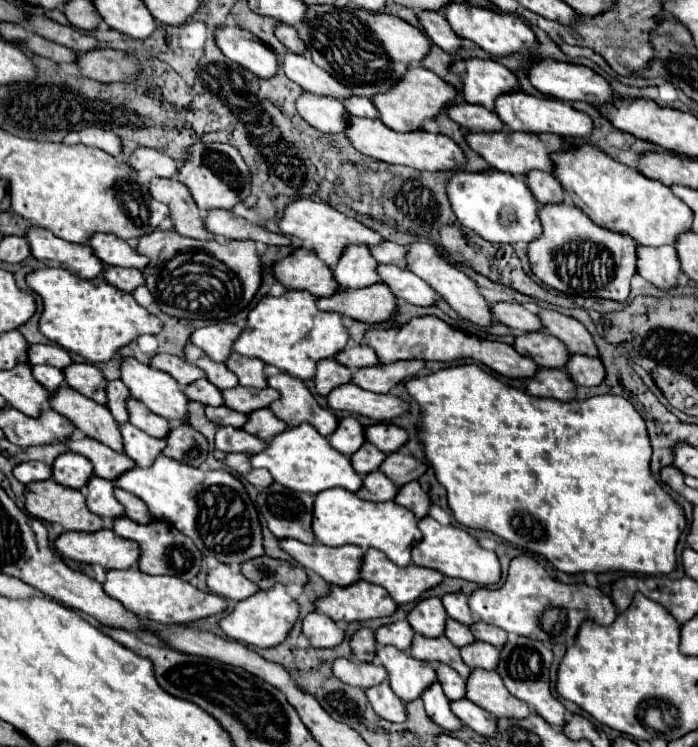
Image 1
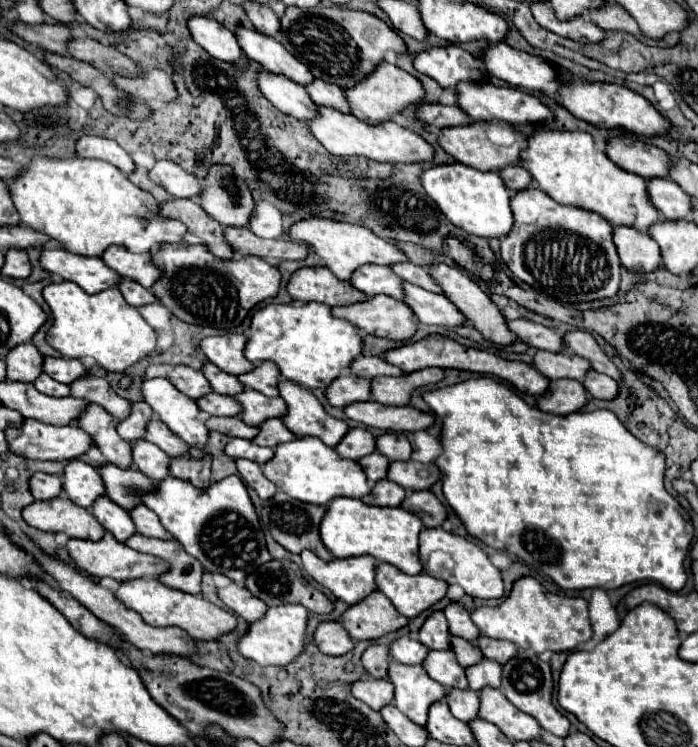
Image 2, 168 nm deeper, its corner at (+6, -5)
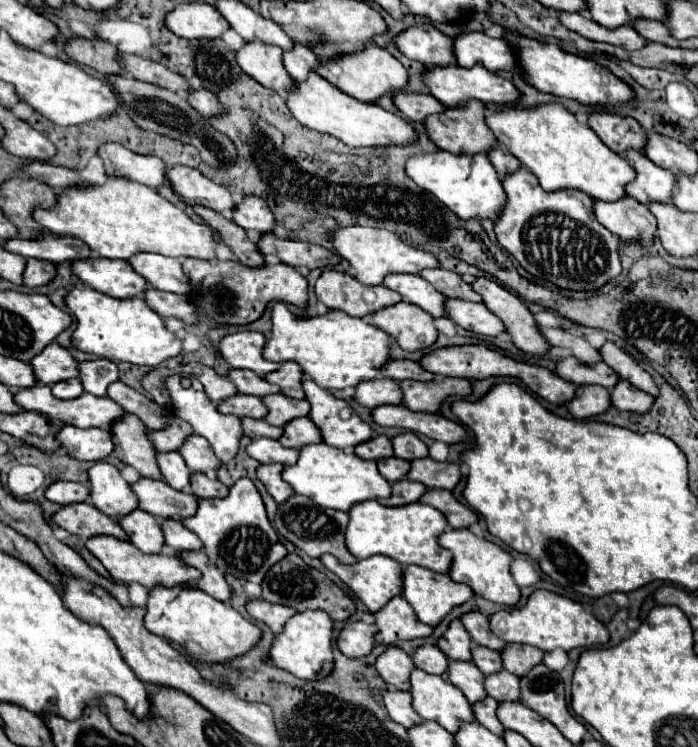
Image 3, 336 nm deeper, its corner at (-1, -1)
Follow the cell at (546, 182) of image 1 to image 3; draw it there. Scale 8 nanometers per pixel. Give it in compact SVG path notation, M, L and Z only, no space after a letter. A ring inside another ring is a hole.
M495 145L495 147L487 153L487 157L489 157L489 161L493 163L493 167L495 167L495 171L497 171L499 177L501 177L501 175L507 175L507 173L513 173L513 171L517 171L517 169L521 167L519 159L513 157L509 151L505 151L501 145Z

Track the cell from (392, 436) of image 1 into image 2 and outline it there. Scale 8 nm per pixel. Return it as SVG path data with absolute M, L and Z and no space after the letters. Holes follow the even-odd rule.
M384 433L376 439L376 449L390 461L408 461L412 447L404 433Z

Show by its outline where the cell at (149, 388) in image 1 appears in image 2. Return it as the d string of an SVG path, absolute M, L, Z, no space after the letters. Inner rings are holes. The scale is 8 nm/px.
M144 379L142 381L142 397L152 407L154 415L162 419L172 433L184 439L188 445L204 449L208 439L208 429L202 421L196 419L198 405L194 399L182 395L168 379Z

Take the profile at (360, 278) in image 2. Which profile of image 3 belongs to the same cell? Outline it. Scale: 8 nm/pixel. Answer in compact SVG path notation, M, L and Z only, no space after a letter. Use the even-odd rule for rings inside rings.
M405 273L387 275L383 285L401 293L407 303L421 307L423 311L431 313L433 317L447 317L445 315L445 295L439 293L421 275L405 275Z

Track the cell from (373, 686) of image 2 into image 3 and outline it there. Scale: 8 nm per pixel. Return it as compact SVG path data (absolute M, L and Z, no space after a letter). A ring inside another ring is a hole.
M391 689L391 691L385 693L383 701L385 701L385 707L387 707L387 711L389 711L389 717L391 717L395 723L403 725L405 729L425 723L425 719L421 719L421 717L415 713L413 705L411 705L411 693Z

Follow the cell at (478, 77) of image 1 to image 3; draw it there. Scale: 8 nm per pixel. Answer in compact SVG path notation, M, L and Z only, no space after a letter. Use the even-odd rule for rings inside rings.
M417 23L407 27L393 39L395 47L423 65L449 65L457 63L453 57L453 39L443 35L431 23Z

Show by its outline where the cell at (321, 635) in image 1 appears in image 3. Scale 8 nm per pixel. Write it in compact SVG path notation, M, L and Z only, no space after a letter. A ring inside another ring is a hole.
M349 621L347 627L339 633L339 641L337 641L339 651L345 657L361 659L373 651L375 633L377 633L375 625L367 625L363 621Z

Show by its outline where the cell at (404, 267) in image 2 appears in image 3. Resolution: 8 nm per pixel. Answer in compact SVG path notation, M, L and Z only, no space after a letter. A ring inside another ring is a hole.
M425 269L425 271L421 271L421 277L427 279L445 297L465 299L465 301L475 301L475 303L483 301L481 295L473 291L471 283L467 283L461 275L457 275L453 271L447 271L447 269Z

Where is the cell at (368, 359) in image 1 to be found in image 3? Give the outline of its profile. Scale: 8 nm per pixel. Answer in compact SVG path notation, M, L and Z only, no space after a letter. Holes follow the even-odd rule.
M391 359L391 361L387 361L385 367L381 369L379 377L389 377L389 379L397 379L397 381L405 381L405 379L433 381L435 379L435 375L425 371L419 363L405 361L405 359Z

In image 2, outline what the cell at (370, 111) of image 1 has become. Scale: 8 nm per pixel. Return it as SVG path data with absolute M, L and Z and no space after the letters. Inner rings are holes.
M316 79L314 83L310 83L306 87L308 95L312 97L312 101L316 105L324 105L324 107L334 107L336 111L342 113L350 113L350 103L346 103L346 93L342 89L338 89L336 85L330 85L322 79Z

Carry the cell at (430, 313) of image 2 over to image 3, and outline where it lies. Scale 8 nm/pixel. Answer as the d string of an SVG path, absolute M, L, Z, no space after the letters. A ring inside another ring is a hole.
M447 299L447 315L453 323L461 325L467 331L473 331L477 335L497 337L505 333L505 325L499 317L495 317L483 303L471 303L471 301L457 301Z

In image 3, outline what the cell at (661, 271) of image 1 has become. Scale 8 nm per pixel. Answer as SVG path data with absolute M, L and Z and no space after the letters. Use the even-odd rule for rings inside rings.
M623 195L617 201L595 201L593 199L593 213L597 221L607 227L611 233L619 235L623 243L641 243L651 245L657 223L647 205L637 203L631 195Z

